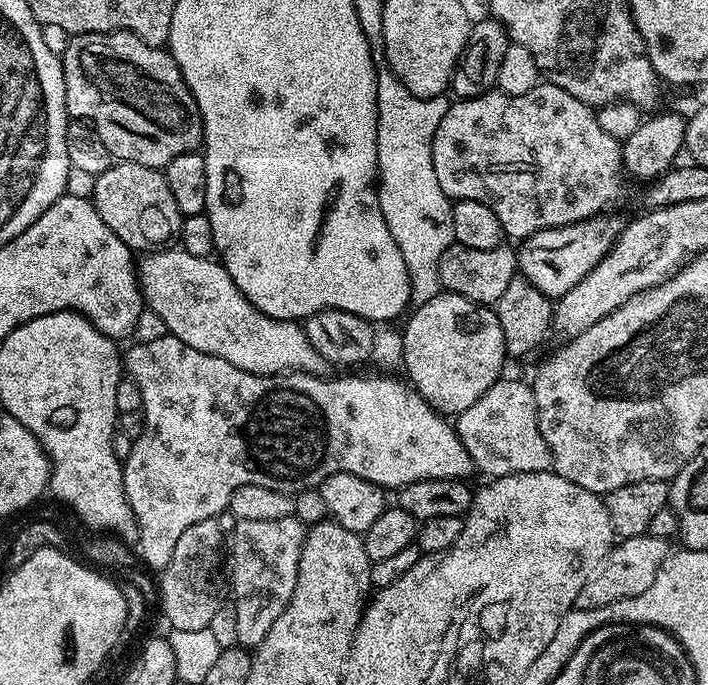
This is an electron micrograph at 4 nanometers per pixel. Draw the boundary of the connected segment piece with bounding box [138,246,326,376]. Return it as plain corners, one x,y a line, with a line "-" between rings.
168,246
163,250
153,250
141,255
138,260
140,293
144,296
147,311
152,312
162,322
166,322
168,335
177,336
186,346
194,346
194,350
202,350
202,354
214,354
218,358
226,358
230,366
238,366
238,370
246,370
259,376
278,376
285,370
294,372
311,372
320,374
326,365
322,354
310,346
303,327
290,320
275,320
262,314
234,286
230,274
216,258
194,258
194,254
186,254
179,247

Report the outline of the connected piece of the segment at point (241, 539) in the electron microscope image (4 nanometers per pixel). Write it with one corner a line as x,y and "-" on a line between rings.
295,514
291,516
287,516
286,518
274,518
270,522
254,522
253,520
236,520
234,526
236,529
231,529
230,532
230,604
231,607
235,608
236,610
236,617
238,618
238,645
242,648
247,648
249,650
255,650
259,648
260,643
266,638
266,634
270,634
270,626
274,626
274,622
278,622
278,618
282,614
282,610
286,610
286,606
290,602
290,598
294,594
294,586
298,582
298,562
300,561
300,555
302,554
302,546
304,545
304,537
306,535
306,525
297,517

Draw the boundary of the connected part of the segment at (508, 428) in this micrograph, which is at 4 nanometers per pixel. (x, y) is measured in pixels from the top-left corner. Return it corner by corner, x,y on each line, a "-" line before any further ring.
507,378
496,380
474,406
455,417
454,427
462,446
466,446
466,454
470,454
473,467
478,472
485,472
485,477
547,472
552,467
550,446
538,426
531,383

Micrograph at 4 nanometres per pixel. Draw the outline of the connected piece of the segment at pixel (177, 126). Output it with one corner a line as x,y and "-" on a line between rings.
81,32
62,51
66,106
72,120
83,120
96,129
113,161
129,160
138,166
163,170
178,154
197,151
204,142
204,127
194,94
186,86
172,53
155,48
132,32

